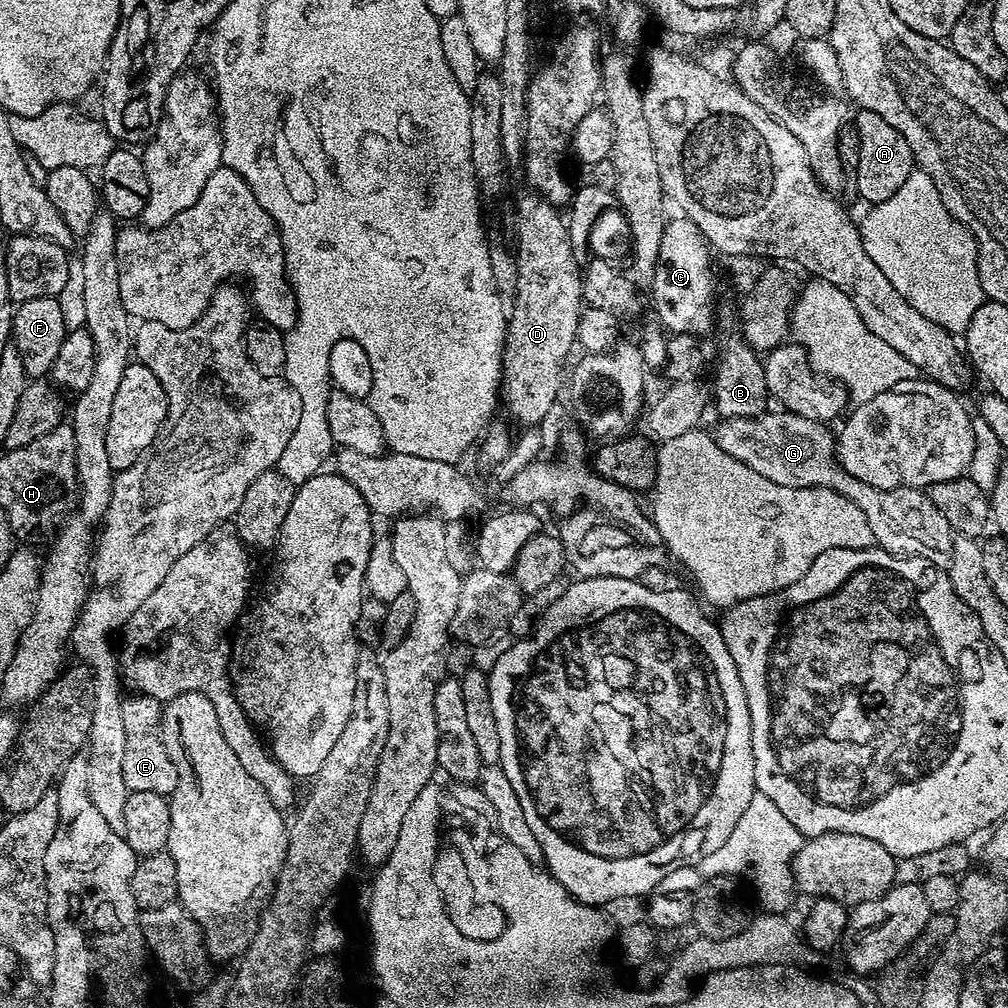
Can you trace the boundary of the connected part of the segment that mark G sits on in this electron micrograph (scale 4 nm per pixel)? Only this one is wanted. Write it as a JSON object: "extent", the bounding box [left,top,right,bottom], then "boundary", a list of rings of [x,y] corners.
{"extent":[714,410,953,566],"boundary":[[[769,410],[755,420],[730,418],[719,423],[714,435],[724,452],[762,474],[762,478],[791,488],[829,488],[850,498],[866,514],[876,544],[891,556],[921,556],[937,566],[947,565],[952,557],[953,530],[946,518],[942,518],[938,506],[930,502],[927,491],[910,487],[879,488],[854,478],[840,465],[836,457],[836,436],[825,421],[787,410]]]}

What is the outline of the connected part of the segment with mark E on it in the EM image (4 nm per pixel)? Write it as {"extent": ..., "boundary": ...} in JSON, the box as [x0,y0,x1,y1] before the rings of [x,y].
{"extent":[121,694,178,797],"boundary":[[[143,694],[125,695],[121,702],[126,748],[123,751],[122,775],[129,792],[153,792],[171,797],[178,786],[178,770],[166,754],[160,733],[161,701]]]}

